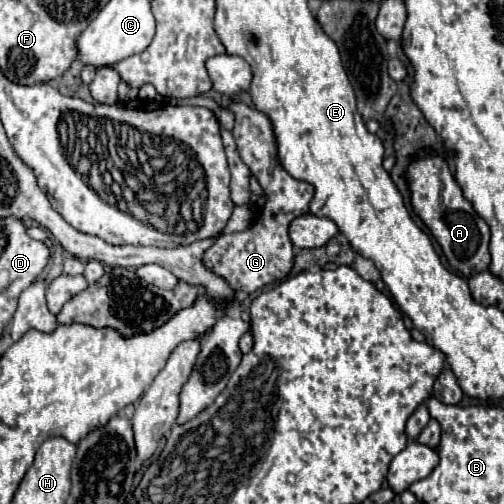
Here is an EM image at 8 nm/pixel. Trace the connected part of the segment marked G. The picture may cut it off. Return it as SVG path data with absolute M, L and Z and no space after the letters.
M242 102L228 104L230 112L236 116L236 126L232 130L238 152L242 162L250 168L250 172L256 176L258 184L262 186L262 192L266 196L264 206L260 208L256 220L242 232L232 232L220 236L202 256L202 264L212 270L216 276L224 278L226 284L232 290L242 292L256 292L266 284L284 280L294 264L294 246L288 236L288 226L294 218L310 212L310 202L314 198L314 186L302 180L292 178L280 164L278 152L276 152L276 138L272 130L270 118Z

